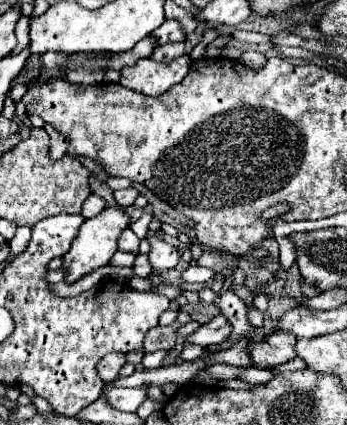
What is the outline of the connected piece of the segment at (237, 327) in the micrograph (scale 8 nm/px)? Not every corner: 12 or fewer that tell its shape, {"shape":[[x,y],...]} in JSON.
{"shape":[[226,279],[216,305],[234,327],[232,337],[252,329],[246,321],[246,305],[228,289]]}

